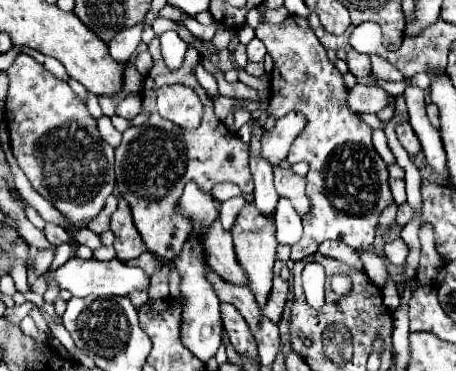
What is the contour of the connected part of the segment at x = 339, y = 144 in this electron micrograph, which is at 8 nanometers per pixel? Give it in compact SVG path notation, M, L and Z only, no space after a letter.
M289 16L287 22L283 24L269 24L263 22L255 28L255 36L265 44L267 54L271 54L275 68L271 76L271 98L269 98L269 108L261 112L257 118L259 126L265 126L265 120L273 116L279 120L281 116L289 112L303 112L307 118L307 124L303 132L295 138L295 144L291 146L291 152L287 156L289 162L307 162L309 172L307 172L307 196L311 200L311 210L303 216L303 236L301 240L293 246L291 258L301 260L317 252L317 246L323 240L341 240L351 248L357 246L371 246L375 240L375 226L377 218L393 202L393 194L389 188L389 172L387 164L377 156L373 144L371 144L371 134L373 128L363 122L361 114L353 112L347 104L347 86L343 82L343 74L329 62L325 48L319 48L319 40L313 34L313 30L307 24L307 18L303 16Z

